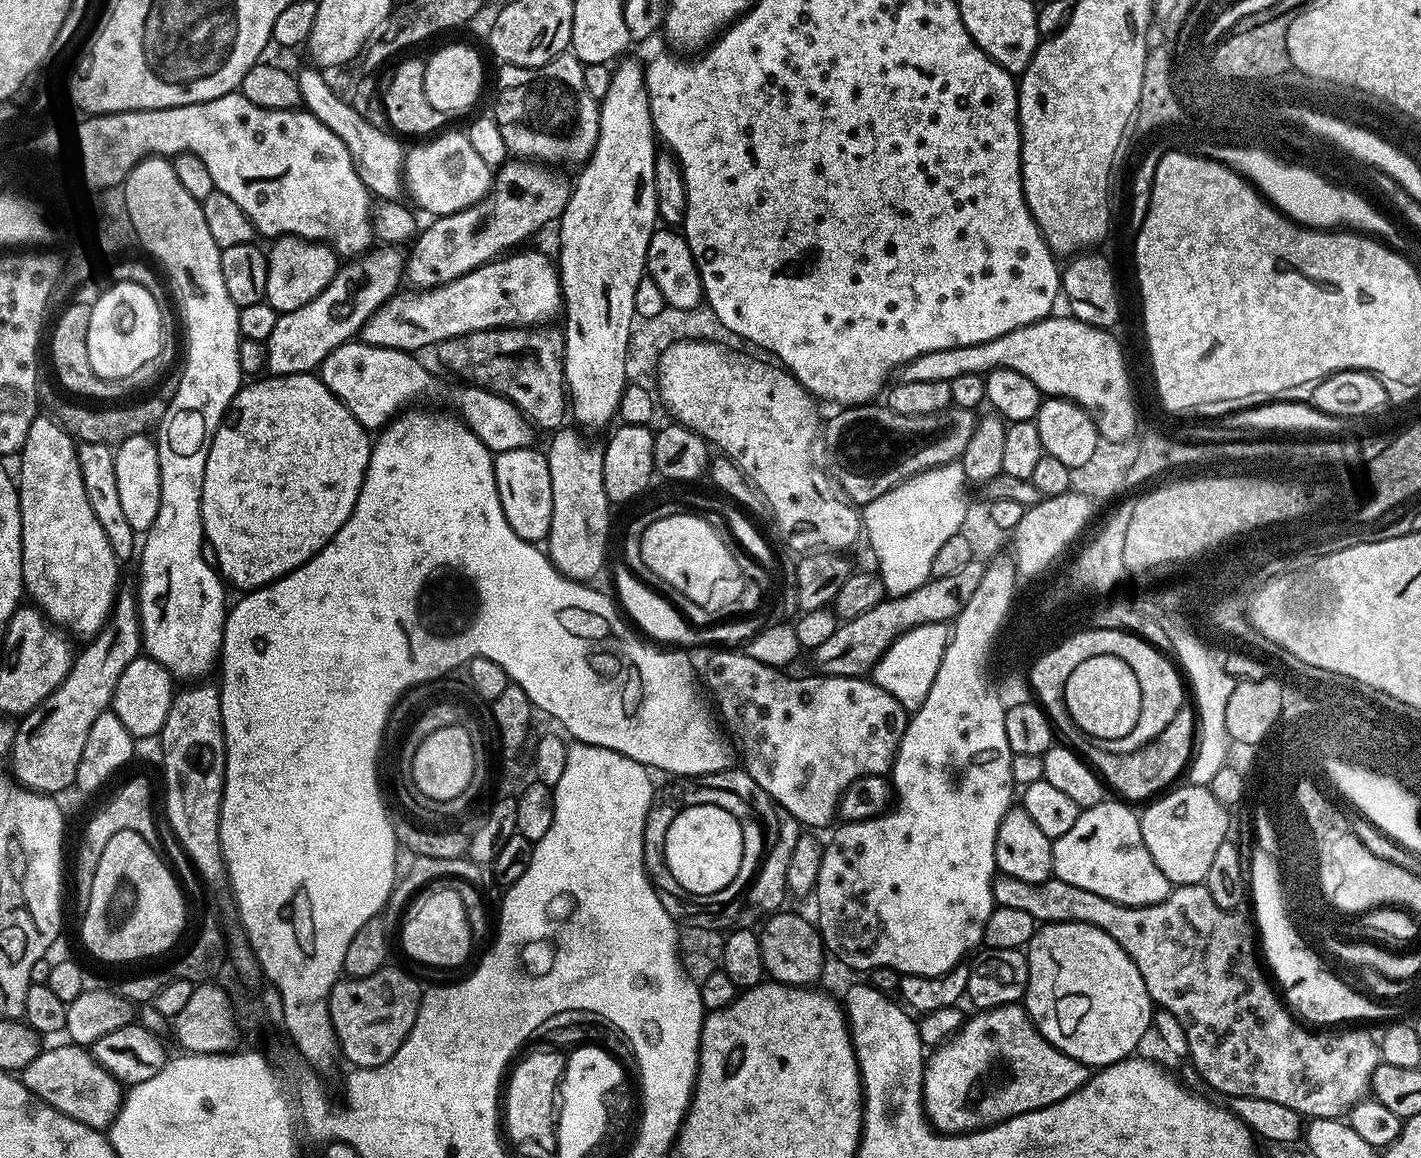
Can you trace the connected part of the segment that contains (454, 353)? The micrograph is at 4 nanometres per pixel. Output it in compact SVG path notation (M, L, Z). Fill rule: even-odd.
M540 326L537 328L497 328L490 331L478 331L471 332L465 336L459 336L458 338L450 338L449 340L443 340L441 344L435 345L434 353L453 372L456 376L461 376L461 381L471 382L477 387L482 387L487 390L490 390L498 395L506 397L509 401L512 401L521 412L532 422L533 425L536 425L539 429L546 428L548 432L553 431L563 425L564 420L563 416L566 416L566 411L568 408L568 403L566 399L566 389L564 387L564 333L561 329L552 328L554 326Z

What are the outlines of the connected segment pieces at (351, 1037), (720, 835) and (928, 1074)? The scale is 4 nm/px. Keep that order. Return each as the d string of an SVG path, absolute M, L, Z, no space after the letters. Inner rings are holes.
M383 966L369 977L341 978L328 995L328 1009L340 1044L340 1056L358 1068L382 1066L402 1046L417 1023L422 987L408 972Z
M689 803L687 807L681 807L677 811L674 822L670 822L664 835L662 845L664 867L670 870L670 874L674 874L674 878L678 878L680 884L684 884L693 892L713 892L731 880L732 873L736 871L736 865L742 860L740 820L734 813L716 804Z
M1020 1004L985 1008L972 1015L976 1016L969 1015L956 1035L939 1045L933 1056L931 1053L927 1057L924 1066L924 1115L936 1131L958 1136L992 1128L1023 1112L1064 1100L1088 1080L1088 1065L1055 1048L1032 1023L1027 1008Z

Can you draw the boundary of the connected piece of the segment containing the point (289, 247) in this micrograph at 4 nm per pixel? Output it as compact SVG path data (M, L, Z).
M278 236L267 249L268 273L264 300L277 314L298 310L316 298L331 285L338 269L336 251L318 240L307 240L301 236Z

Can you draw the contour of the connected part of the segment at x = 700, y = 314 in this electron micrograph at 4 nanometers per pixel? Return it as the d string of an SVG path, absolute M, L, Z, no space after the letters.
M707 304L700 305L694 310L678 310L677 308L665 307L661 314L651 318L637 316L630 326L630 339L626 346L625 369L629 384L641 386L643 389L654 390L656 388L658 362L662 354L674 342L680 340L713 341L716 345L726 346L735 353L744 353L748 358L757 359L768 366L782 366L778 354L758 345L750 338L737 334L723 325L722 320L714 314L714 310Z

